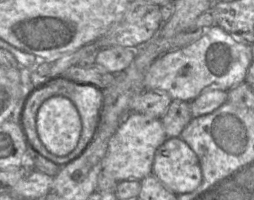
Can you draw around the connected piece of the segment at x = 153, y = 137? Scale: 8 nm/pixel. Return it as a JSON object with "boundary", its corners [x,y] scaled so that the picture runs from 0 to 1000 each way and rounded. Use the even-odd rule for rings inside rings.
{"boundary":[[[551,565],[500,570],[429,700],[402,860],[433,870],[465,910],[504,895],[555,905],[598,865],[610,760],[657,695],[634,595]]]}

